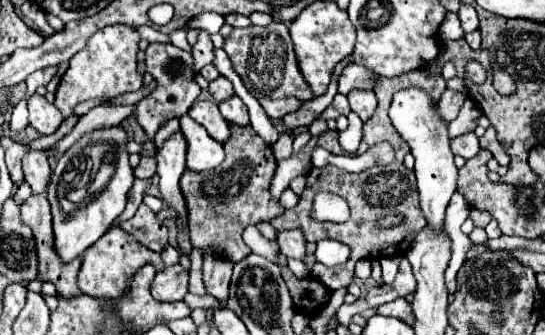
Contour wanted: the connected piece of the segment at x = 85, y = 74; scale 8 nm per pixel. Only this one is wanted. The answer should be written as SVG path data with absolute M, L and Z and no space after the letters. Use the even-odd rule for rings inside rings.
M112 24L108 28L98 30L88 38L86 48L72 56L68 70L60 76L60 86L56 90L54 104L68 118L74 106L82 100L94 98L116 98L124 92L134 92L142 86L142 74L136 70L136 54L138 54L140 34L134 26L128 24Z

